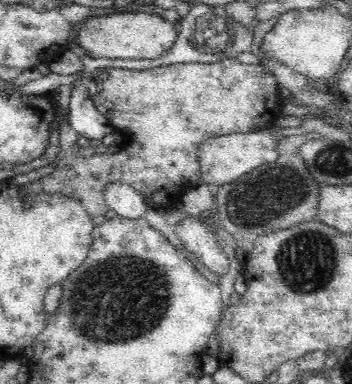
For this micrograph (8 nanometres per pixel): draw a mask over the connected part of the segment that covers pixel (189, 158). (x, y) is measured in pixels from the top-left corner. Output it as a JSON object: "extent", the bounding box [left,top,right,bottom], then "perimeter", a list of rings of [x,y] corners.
{"extent":[22,51,283,217],"perimeter":[[[214,51],[214,53],[211,54],[212,61],[208,63],[178,63],[166,66],[157,66],[156,68],[151,69],[140,66],[134,67],[132,70],[124,68],[94,69],[91,72],[87,83],[87,87],[89,88],[89,99],[93,101],[95,107],[99,110],[99,113],[103,114],[105,118],[108,119],[110,126],[114,128],[114,130],[118,130],[118,132],[124,136],[124,140],[126,140],[126,148],[124,148],[122,152],[118,152],[118,154],[110,154],[110,156],[104,156],[104,154],[96,153],[88,157],[81,157],[79,154],[63,156],[59,160],[59,163],[52,174],[44,177],[40,176],[38,180],[34,180],[34,182],[30,182],[30,184],[26,184],[26,186],[22,185],[22,193],[24,193],[24,195],[27,193],[32,193],[32,195],[55,193],[67,195],[68,197],[79,201],[83,205],[83,208],[88,212],[88,215],[95,217],[106,213],[107,207],[104,199],[104,192],[107,186],[113,183],[126,183],[145,197],[145,202],[148,207],[171,208],[172,206],[175,206],[187,190],[194,189],[195,186],[203,183],[203,179],[201,178],[201,167],[198,160],[198,148],[200,148],[200,144],[202,144],[202,142],[206,139],[214,138],[223,134],[266,130],[270,126],[274,126],[275,121],[281,117],[283,97],[278,92],[278,84],[275,76],[272,75],[264,65],[260,62],[254,64],[242,63],[237,59],[237,57],[232,58],[222,56],[218,58],[217,54],[218,53]]]}

